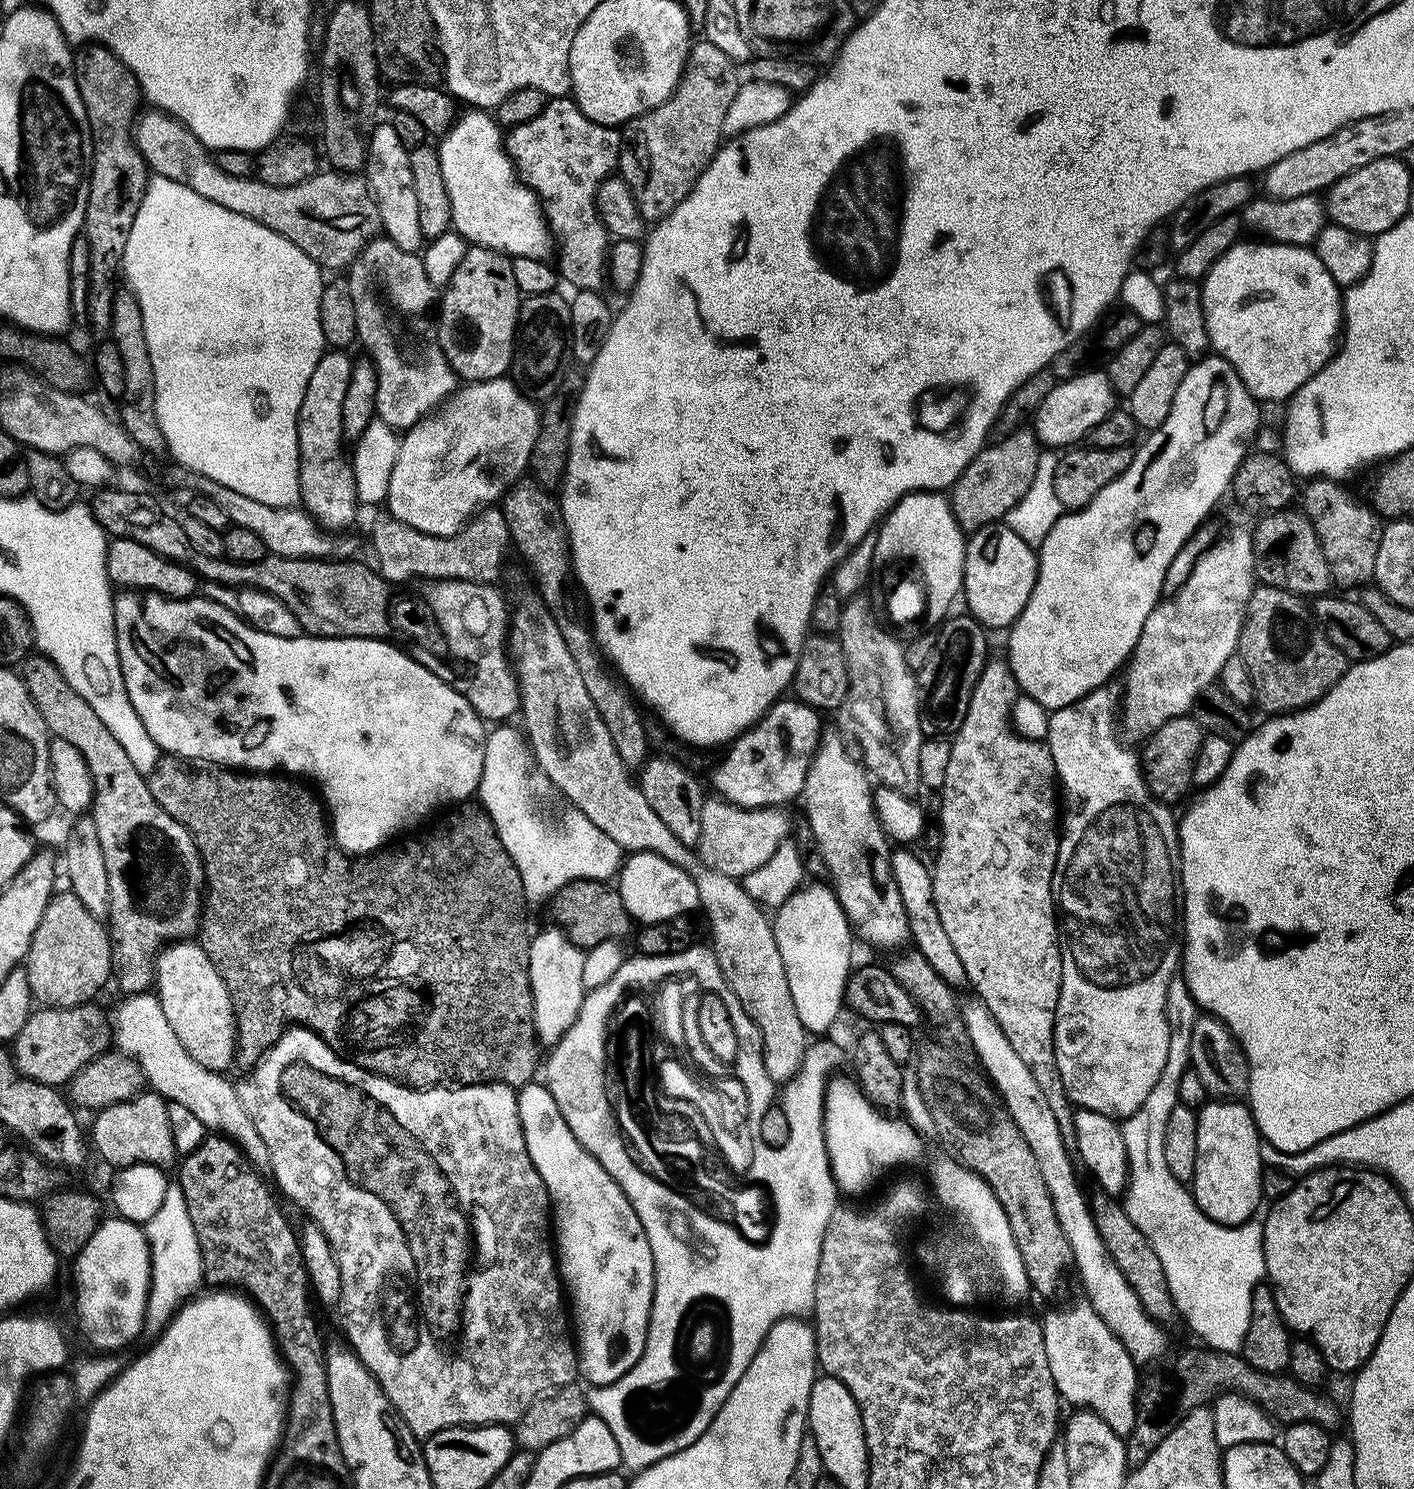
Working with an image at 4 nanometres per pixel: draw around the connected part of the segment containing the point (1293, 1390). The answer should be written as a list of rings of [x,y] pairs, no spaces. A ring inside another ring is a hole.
[[[1207,1346],[1199,1347],[1192,1348],[1189,1352],[1178,1353],[1165,1368],[1160,1368],[1157,1372],[1150,1373],[1145,1380],[1143,1377],[1139,1381],[1136,1393],[1136,1421],[1132,1435],[1126,1440],[1129,1465],[1135,1466],[1146,1462],[1146,1458],[1150,1458],[1154,1446],[1158,1446],[1158,1442],[1162,1442],[1162,1438],[1166,1438],[1166,1434],[1170,1434],[1170,1430],[1174,1426],[1178,1426],[1178,1422],[1184,1417],[1185,1412],[1211,1405],[1223,1393],[1240,1393],[1246,1399],[1255,1401],[1274,1421],[1284,1426],[1297,1424],[1303,1420],[1329,1430],[1335,1430],[1339,1426],[1340,1408],[1330,1397],[1323,1396],[1323,1391],[1306,1388],[1288,1374],[1259,1372],[1254,1366],[1245,1362],[1243,1355],[1235,1352],[1218,1352]]]

